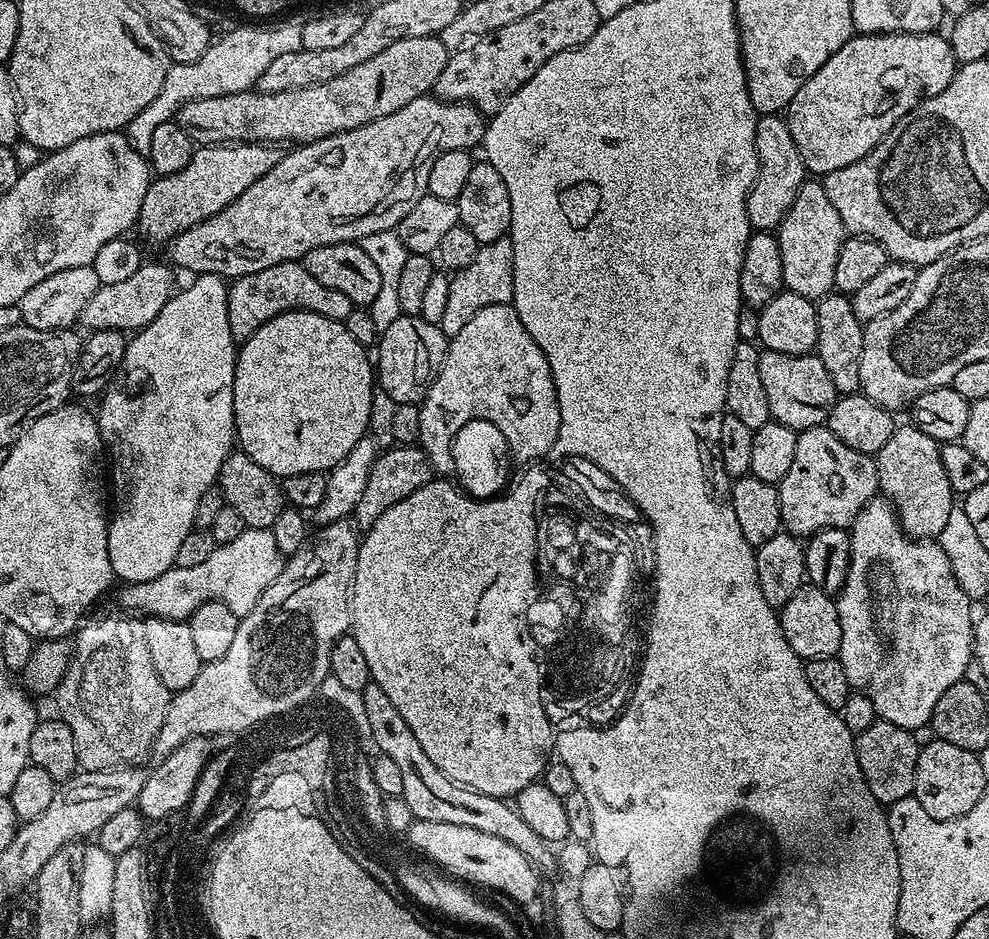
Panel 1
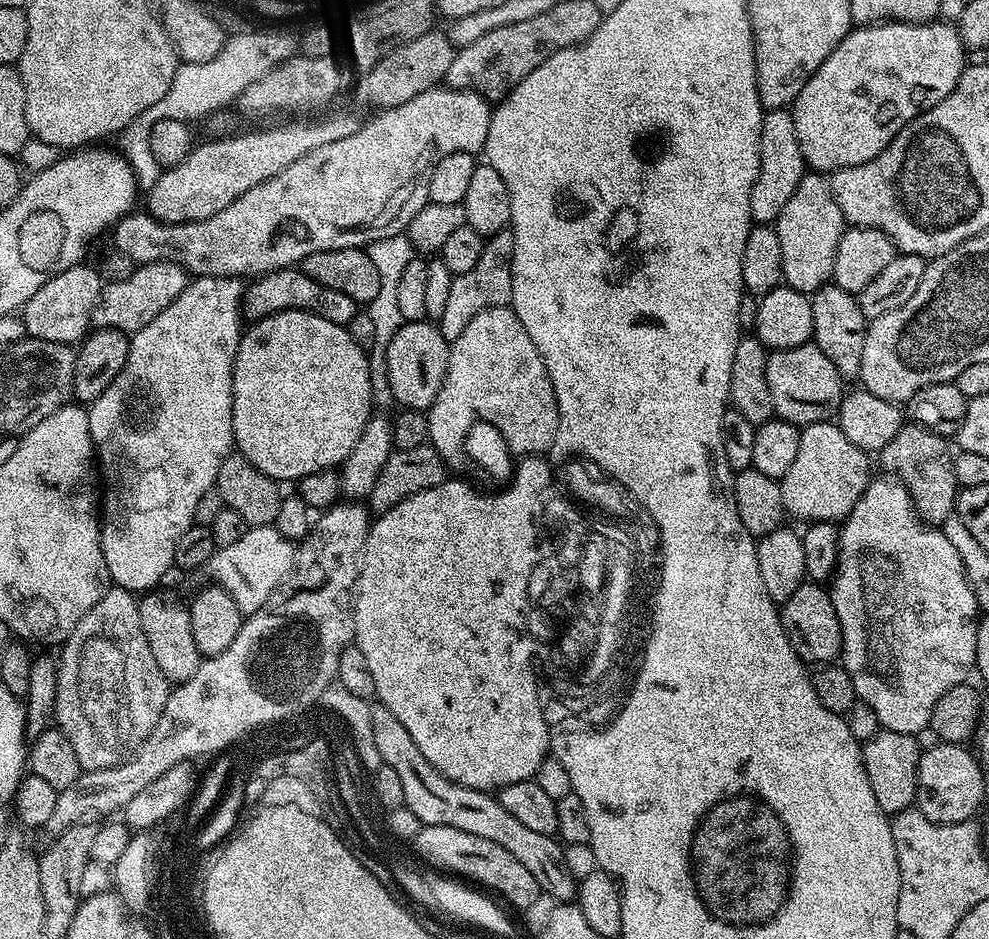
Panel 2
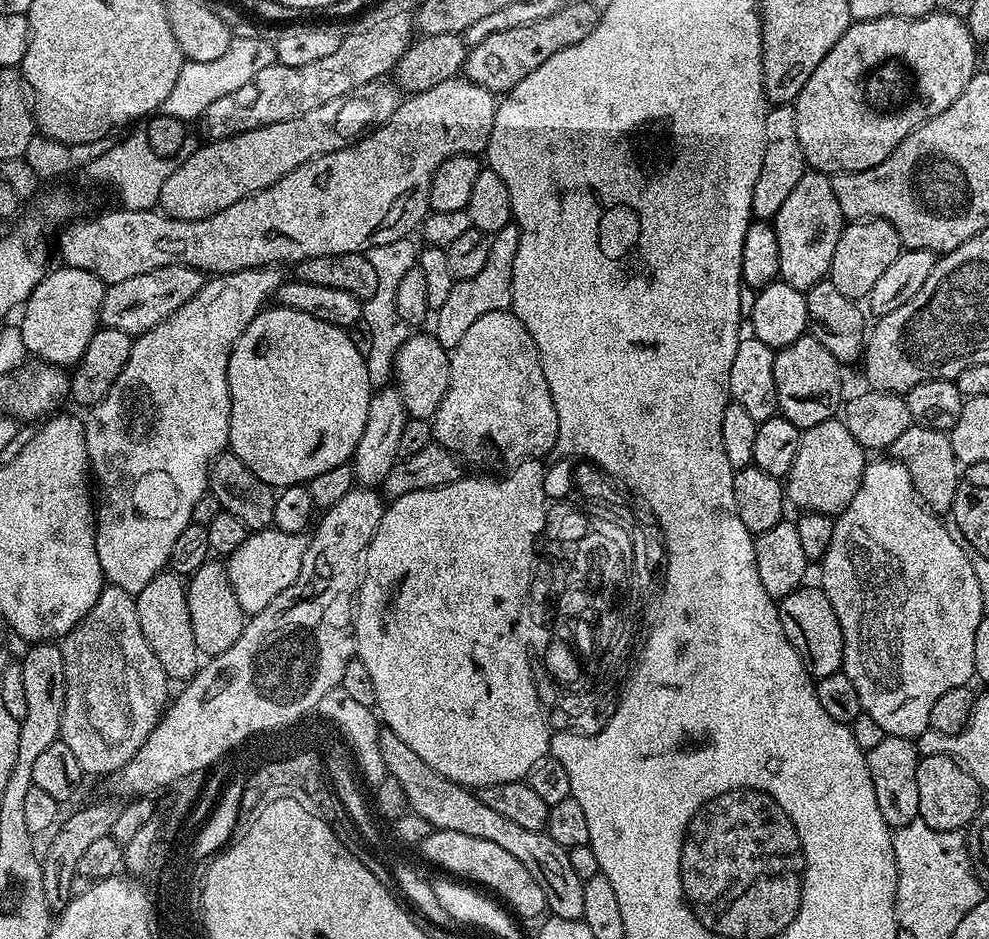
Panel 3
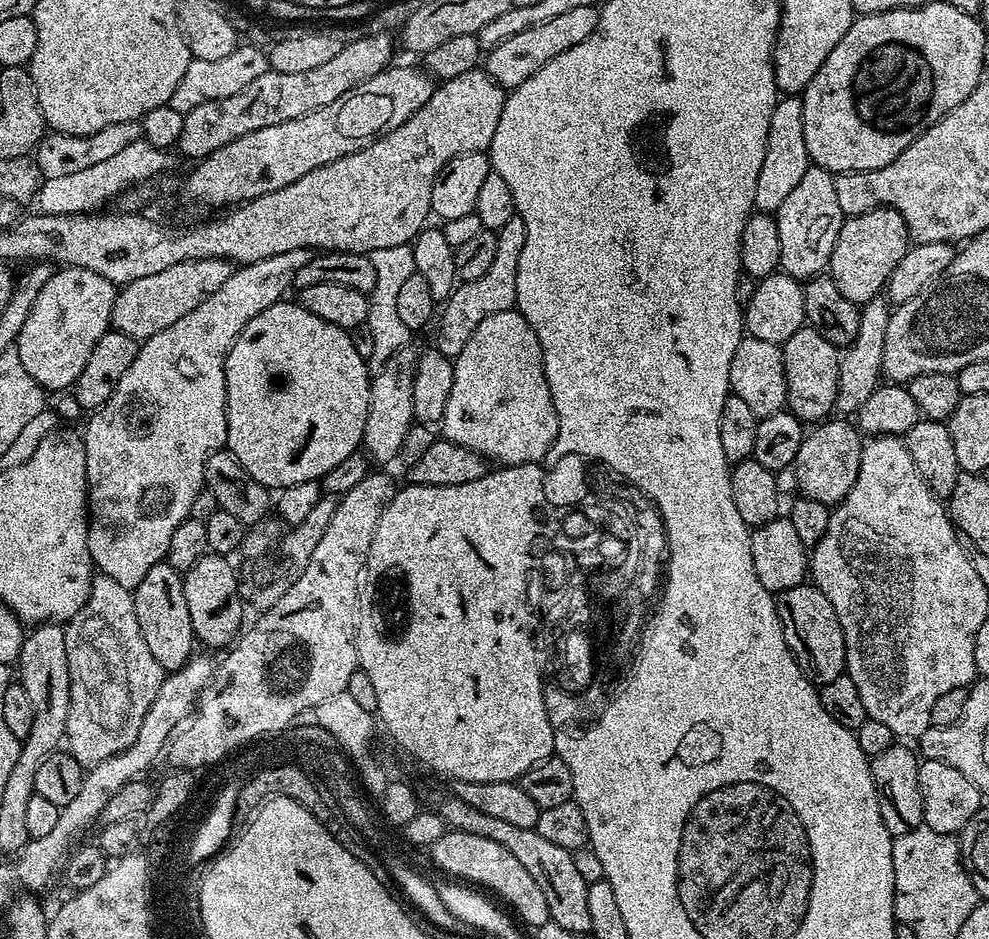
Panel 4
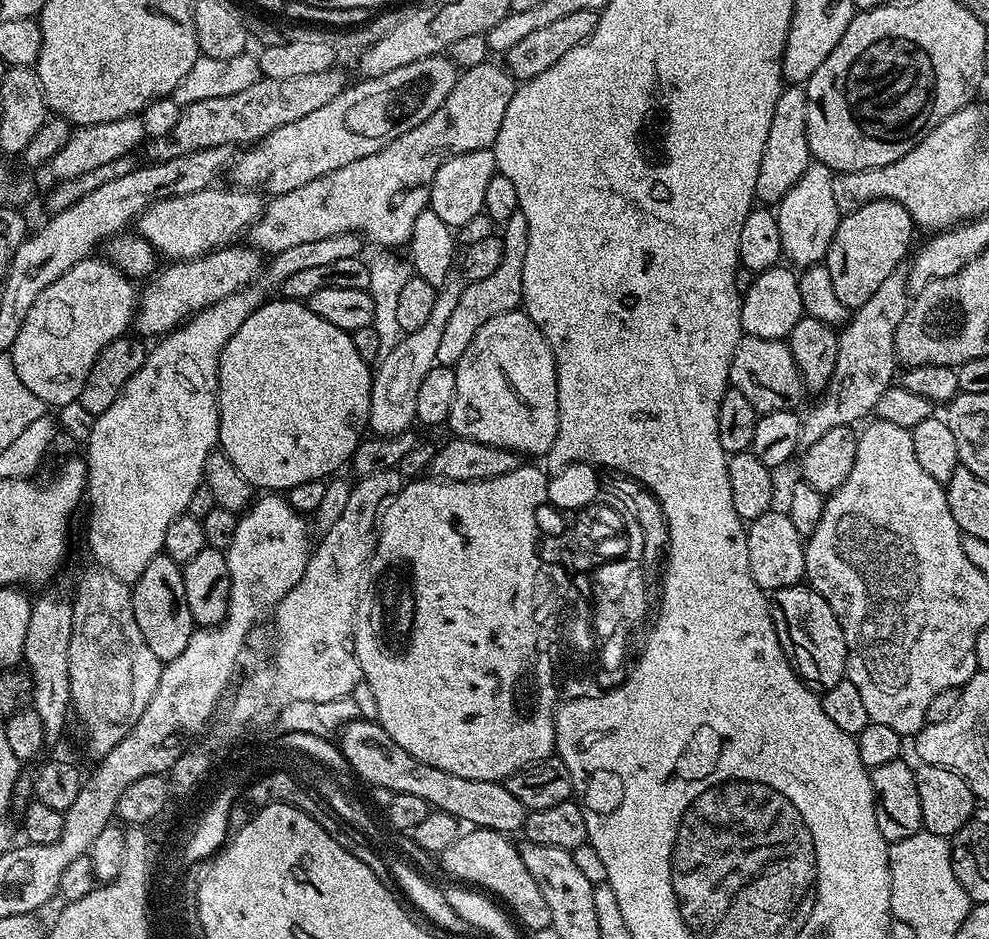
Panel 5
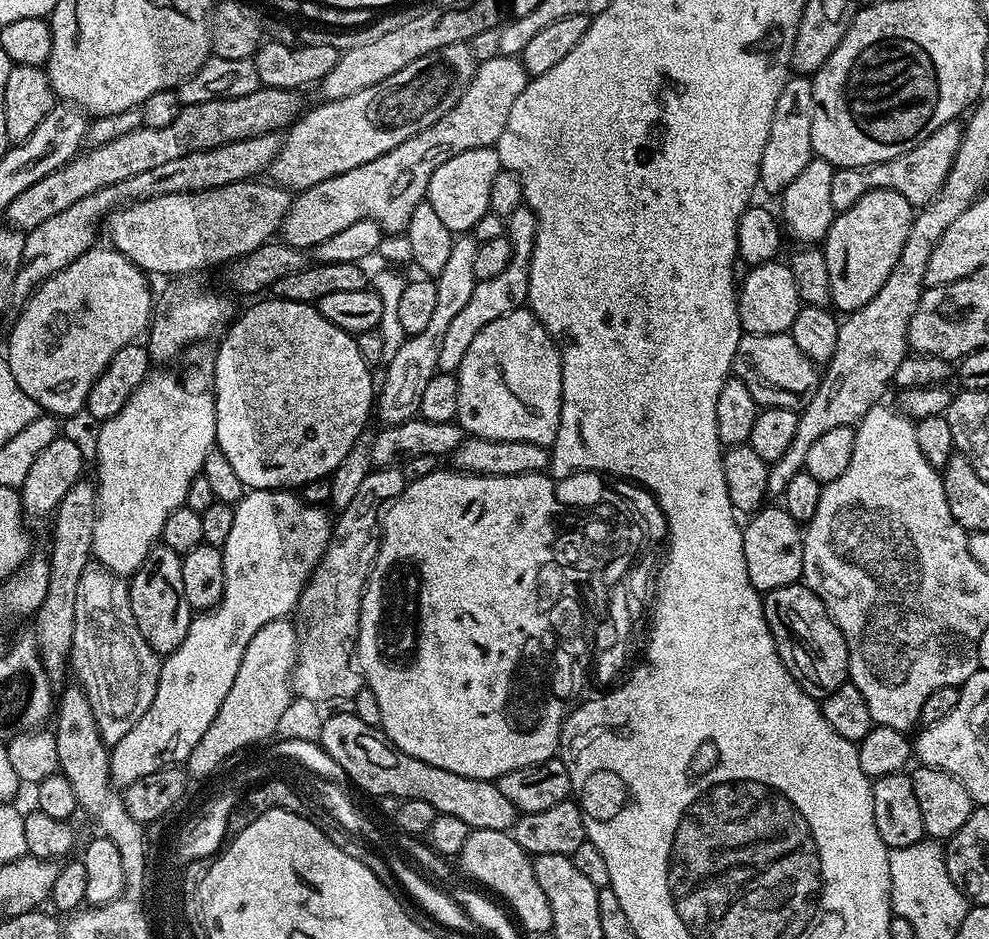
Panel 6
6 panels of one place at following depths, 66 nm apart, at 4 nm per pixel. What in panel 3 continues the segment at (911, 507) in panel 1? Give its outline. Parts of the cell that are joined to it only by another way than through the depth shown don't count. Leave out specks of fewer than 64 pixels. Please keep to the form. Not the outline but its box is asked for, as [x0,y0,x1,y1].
[890,422,962,514]

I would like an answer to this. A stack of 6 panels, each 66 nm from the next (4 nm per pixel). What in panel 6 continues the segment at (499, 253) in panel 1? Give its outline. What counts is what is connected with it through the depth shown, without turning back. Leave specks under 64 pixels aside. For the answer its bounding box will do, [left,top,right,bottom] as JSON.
[438,206,538,373]

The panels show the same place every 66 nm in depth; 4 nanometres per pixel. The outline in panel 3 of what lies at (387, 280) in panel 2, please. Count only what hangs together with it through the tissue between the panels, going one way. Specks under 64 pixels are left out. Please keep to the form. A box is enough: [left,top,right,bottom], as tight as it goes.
[362,237,419,390]

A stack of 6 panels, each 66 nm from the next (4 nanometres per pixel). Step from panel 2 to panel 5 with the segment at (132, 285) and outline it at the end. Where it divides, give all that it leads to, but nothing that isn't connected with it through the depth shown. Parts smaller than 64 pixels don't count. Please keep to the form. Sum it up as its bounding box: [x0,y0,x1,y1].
[134,242,266,338]

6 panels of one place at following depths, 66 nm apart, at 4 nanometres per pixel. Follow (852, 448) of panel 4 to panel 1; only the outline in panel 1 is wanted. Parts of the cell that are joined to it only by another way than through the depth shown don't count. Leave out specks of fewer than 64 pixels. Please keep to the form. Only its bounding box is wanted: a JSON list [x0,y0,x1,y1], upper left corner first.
[778,426,880,538]

